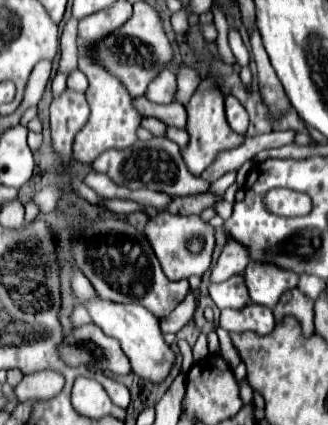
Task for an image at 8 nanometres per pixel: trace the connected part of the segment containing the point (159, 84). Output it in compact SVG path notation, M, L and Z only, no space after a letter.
M163 70L147 88L147 98L157 104L171 104L175 102L175 90L177 90L177 78L171 70Z

